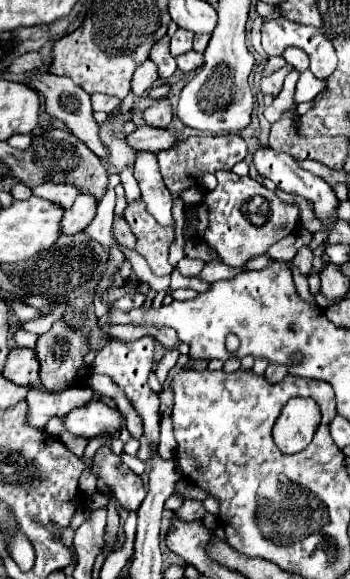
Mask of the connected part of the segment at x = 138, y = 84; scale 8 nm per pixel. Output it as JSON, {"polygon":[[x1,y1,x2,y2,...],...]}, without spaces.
{"polygon":[[146,60,144,64,140,64,140,68,136,68,136,72,132,76,134,96,144,96,154,86,156,80,158,80,158,68,152,60]]}

